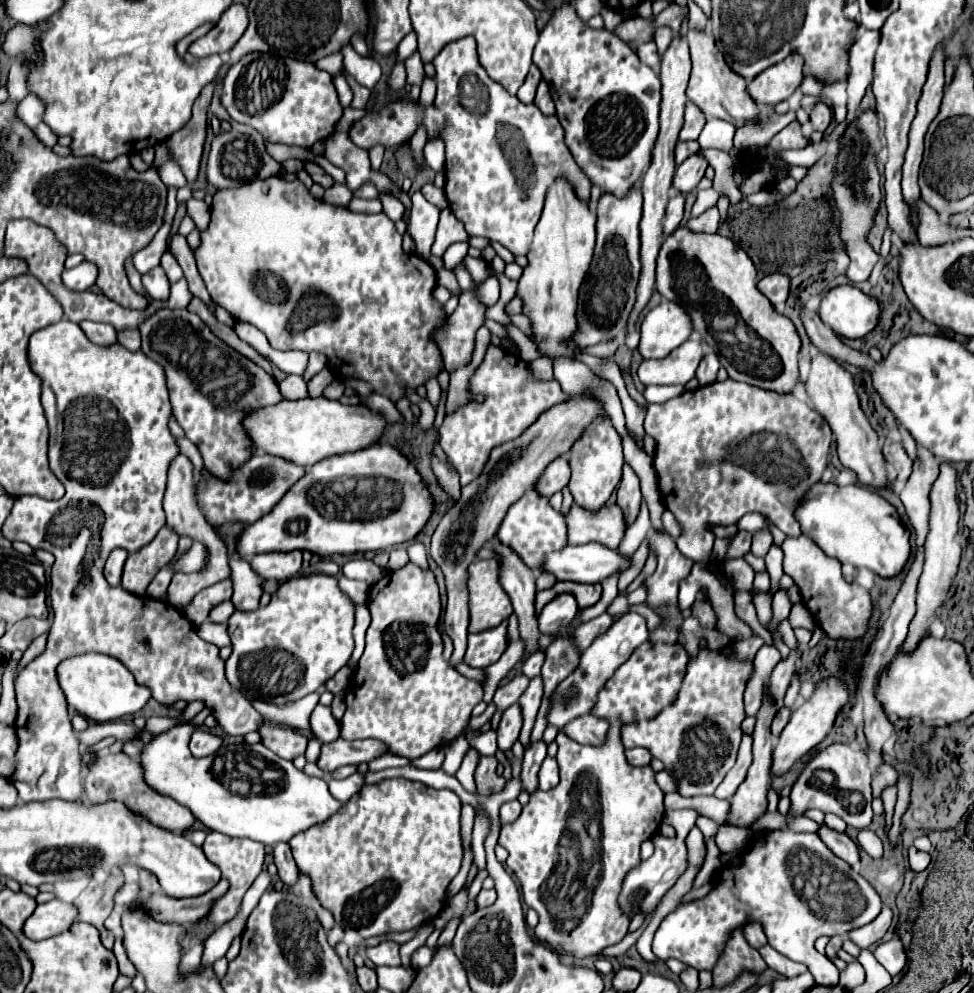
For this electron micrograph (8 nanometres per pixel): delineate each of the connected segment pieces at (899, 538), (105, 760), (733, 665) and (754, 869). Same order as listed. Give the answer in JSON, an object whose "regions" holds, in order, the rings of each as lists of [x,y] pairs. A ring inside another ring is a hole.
{"regions":[[[[816,482],[796,506],[796,520],[802,534],[814,540],[828,556],[838,558],[842,564],[868,568],[884,578],[896,576],[910,558],[910,530],[898,520],[896,508],[880,494],[864,490],[864,486]]],[[[100,754],[86,766],[86,776],[84,776],[84,786],[86,786],[86,798],[90,804],[102,804],[108,800],[120,800],[126,804],[128,810],[136,812],[138,816],[146,816],[150,824],[156,824],[160,828],[166,828],[170,832],[184,832],[194,824],[192,812],[188,808],[176,804],[170,796],[162,796],[156,790],[152,790],[142,776],[142,766],[140,762],[128,758],[126,754]]],[[[726,646],[722,650],[698,648],[698,654],[688,658],[688,668],[686,668],[682,684],[680,684],[680,692],[676,694],[676,700],[668,708],[662,708],[652,720],[622,726],[621,740],[624,748],[642,746],[642,748],[650,750],[650,754],[654,758],[662,760],[666,772],[672,772],[672,778],[676,780],[676,790],[680,796],[702,796],[702,794],[710,796],[710,794],[714,794],[718,784],[724,780],[726,772],[736,762],[736,754],[738,754],[740,740],[742,740],[740,724],[746,718],[742,696],[744,696],[748,680],[752,678],[752,672],[754,672],[754,664],[746,662],[746,660],[738,660],[730,646]],[[698,742],[704,744],[702,756],[698,756],[694,752],[692,752],[692,756],[690,756],[690,752],[684,754],[690,748],[694,750],[694,746]]],[[[770,830],[740,854],[740,866],[728,864],[720,868],[712,882],[712,890],[704,898],[680,904],[662,920],[654,934],[652,952],[660,960],[676,958],[696,970],[712,970],[722,956],[732,932],[750,922],[760,922],[768,936],[768,944],[774,950],[792,958],[794,962],[814,966],[818,964],[818,950],[814,948],[816,938],[847,935],[854,928],[872,922],[880,910],[882,900],[878,892],[848,864],[844,864],[844,860],[834,856],[818,836],[800,836],[792,830]]]]}

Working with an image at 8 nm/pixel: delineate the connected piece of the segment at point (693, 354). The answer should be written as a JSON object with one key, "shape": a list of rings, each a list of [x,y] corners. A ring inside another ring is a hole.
{"shape":[[[686,340],[674,352],[660,360],[644,360],[638,368],[638,378],[644,386],[648,384],[686,384],[698,368],[702,358],[702,346],[696,340]]]}

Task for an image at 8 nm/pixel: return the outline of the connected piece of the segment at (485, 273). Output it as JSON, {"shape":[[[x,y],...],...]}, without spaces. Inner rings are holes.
{"shape":[[[466,256],[464,258],[464,264],[474,280],[474,284],[482,284],[488,276],[490,276],[490,264],[484,260],[484,258],[472,258],[472,256]]]}

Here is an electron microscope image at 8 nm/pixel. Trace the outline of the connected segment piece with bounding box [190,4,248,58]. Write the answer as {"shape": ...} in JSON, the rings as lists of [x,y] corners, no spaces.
{"shape":[[[232,4],[220,18],[220,22],[202,38],[192,42],[190,54],[196,58],[206,58],[212,54],[228,52],[244,34],[248,26],[248,14],[244,4]]]}

